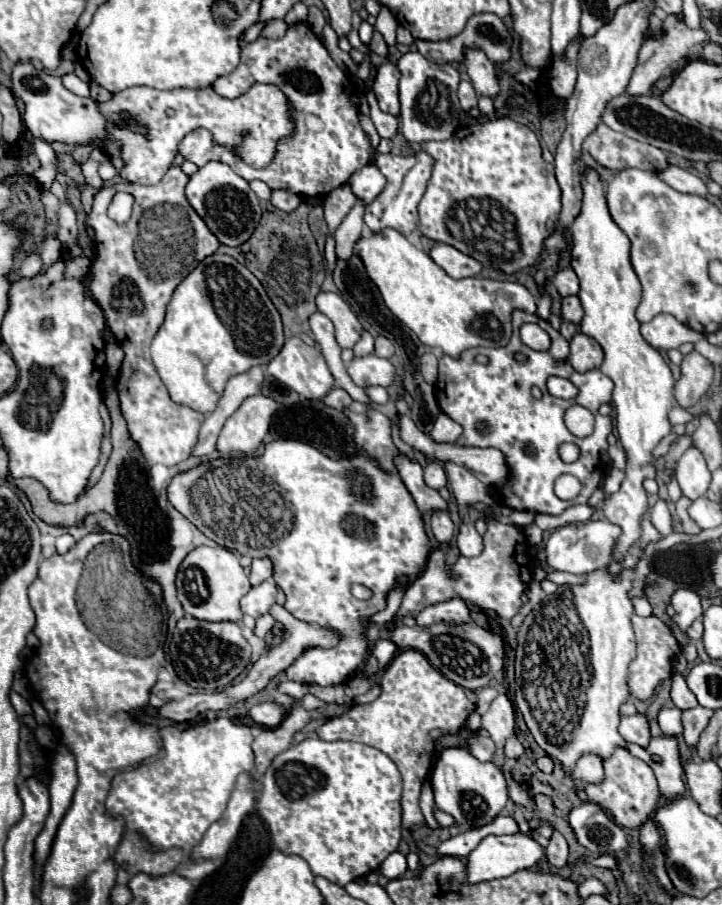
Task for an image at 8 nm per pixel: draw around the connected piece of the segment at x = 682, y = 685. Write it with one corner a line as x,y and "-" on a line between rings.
675,673
675,675
673,675
671,699
673,699
675,707
679,707
679,709
683,709
683,711
685,711
685,709
693,709
693,707
699,705
697,699
695,699
695,695
691,695
691,691
689,691
689,687
687,687
687,683
685,683
685,677
683,677
681,673

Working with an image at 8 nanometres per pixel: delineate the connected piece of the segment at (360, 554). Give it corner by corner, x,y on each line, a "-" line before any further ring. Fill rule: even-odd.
343,409
343,413
348,417
350,423
354,425
353,440
356,444
362,445
361,455
355,455
352,457
336,457
332,458
327,455
323,455
321,451
313,449
311,445
303,443
303,441
297,441
294,439
283,439
271,441
265,445
265,453
259,457
259,459
253,459
255,463
255,469
259,471
259,481
263,481
263,485
259,485
255,489
255,495
229,495
227,491
227,477
225,477
225,459
215,459
215,461
209,461
209,463
203,463
187,473
179,473
173,477
169,489
167,489
167,497
171,501
171,505
181,513
185,515
203,535
207,535
209,539
213,539
217,545
221,547
227,547
227,549
233,549
233,551
239,551
241,555
249,555
249,557
269,557
273,561
273,577
275,577
275,583
283,589
283,593
287,595
287,601
285,601
285,609
295,615
297,619
301,621
307,621
307,623
315,623
315,625
321,625
321,627
333,627
339,635
341,635
341,641
331,647
331,649
319,649
319,647
313,647
313,649
307,649
285,673
287,673
287,679
289,681
299,681
299,683
307,683
307,685
341,685
349,679
349,673
357,671
357,667
363,665
365,661
365,653
367,653
367,639
363,637
365,633
365,623
363,619
371,617
373,613
385,609
385,595
387,591
393,589
393,583
397,577
401,575
407,575
411,581
423,571
425,567
425,561
427,561
427,555
431,553
431,543
427,539
427,533
425,533
425,525
423,525
423,519
421,519
421,513
417,511
417,505
411,497
411,493
407,491
407,487
403,485
399,473
397,473
397,467
393,463
393,457
399,455
399,449
393,445
393,439
391,439
391,421
389,417
385,417
383,413
379,413
377,409
371,409
371,411
365,411
365,413
354,413
349,409
-
351,585
365,585
373,591
373,597
367,599
367,601
361,601
357,597
353,597
351,593

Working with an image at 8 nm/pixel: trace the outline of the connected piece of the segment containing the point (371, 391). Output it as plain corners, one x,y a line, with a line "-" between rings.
365,387
365,393
373,405
385,405
387,403
387,389
385,387

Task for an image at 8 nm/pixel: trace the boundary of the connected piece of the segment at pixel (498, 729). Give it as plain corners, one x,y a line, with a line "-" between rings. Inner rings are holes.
499,693
493,699
489,711
483,715
483,729
487,729
487,733
491,735
491,739
495,743
493,763
499,769
503,769
503,763
505,763
503,745
515,733
515,711
505,693

